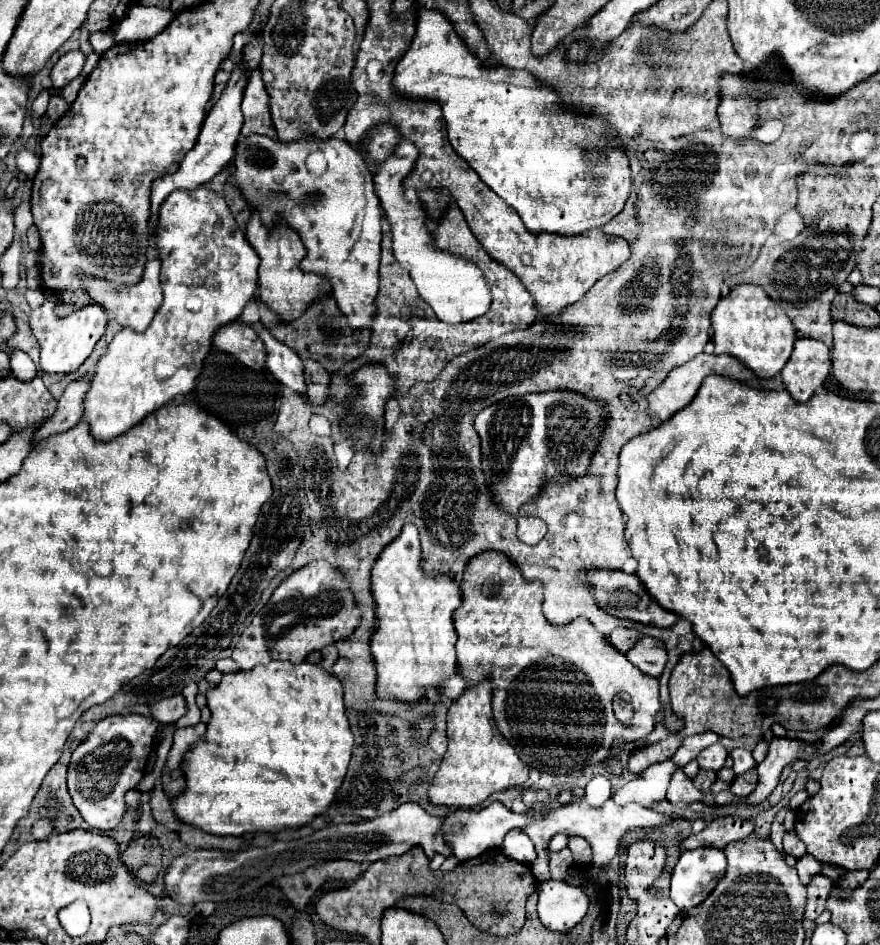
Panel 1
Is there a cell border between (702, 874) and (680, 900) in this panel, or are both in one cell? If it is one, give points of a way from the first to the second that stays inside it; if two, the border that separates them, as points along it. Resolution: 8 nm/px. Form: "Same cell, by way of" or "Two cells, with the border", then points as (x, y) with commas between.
Same cell, by way of (686, 884)

